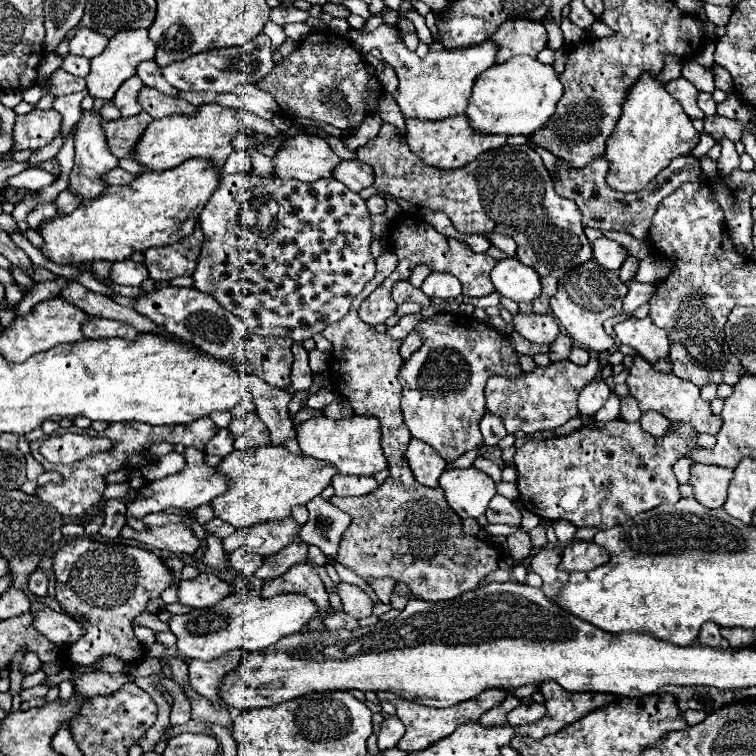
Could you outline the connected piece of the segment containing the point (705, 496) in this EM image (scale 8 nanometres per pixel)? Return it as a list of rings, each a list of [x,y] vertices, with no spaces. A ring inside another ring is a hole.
[[[695,464],[691,468],[689,484],[695,488],[695,498],[707,508],[721,508],[727,500],[727,488],[733,478],[733,470],[719,466]]]

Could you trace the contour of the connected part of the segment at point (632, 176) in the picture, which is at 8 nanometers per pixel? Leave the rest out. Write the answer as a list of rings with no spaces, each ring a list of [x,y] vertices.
[[[645,72],[627,92],[621,108],[621,118],[617,120],[617,126],[613,134],[607,140],[607,158],[611,160],[611,170],[607,174],[607,184],[617,192],[639,192],[643,190],[673,158],[689,154],[699,142],[699,132],[693,128],[691,118],[683,112],[681,104],[665,90],[665,84],[657,80],[657,76],[651,76],[651,72]]]

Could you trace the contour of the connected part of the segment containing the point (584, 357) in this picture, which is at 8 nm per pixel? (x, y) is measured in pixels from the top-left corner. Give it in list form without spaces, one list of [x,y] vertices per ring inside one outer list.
[[[573,346],[571,356],[569,356],[569,360],[575,362],[577,366],[585,366],[589,362],[589,358],[591,358],[591,354],[585,348],[579,348],[579,346]]]

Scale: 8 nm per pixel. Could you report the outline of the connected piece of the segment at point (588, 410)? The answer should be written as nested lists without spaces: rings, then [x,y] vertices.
[[[603,378],[591,380],[581,392],[579,392],[579,412],[593,416],[609,398],[611,388],[605,384]]]

